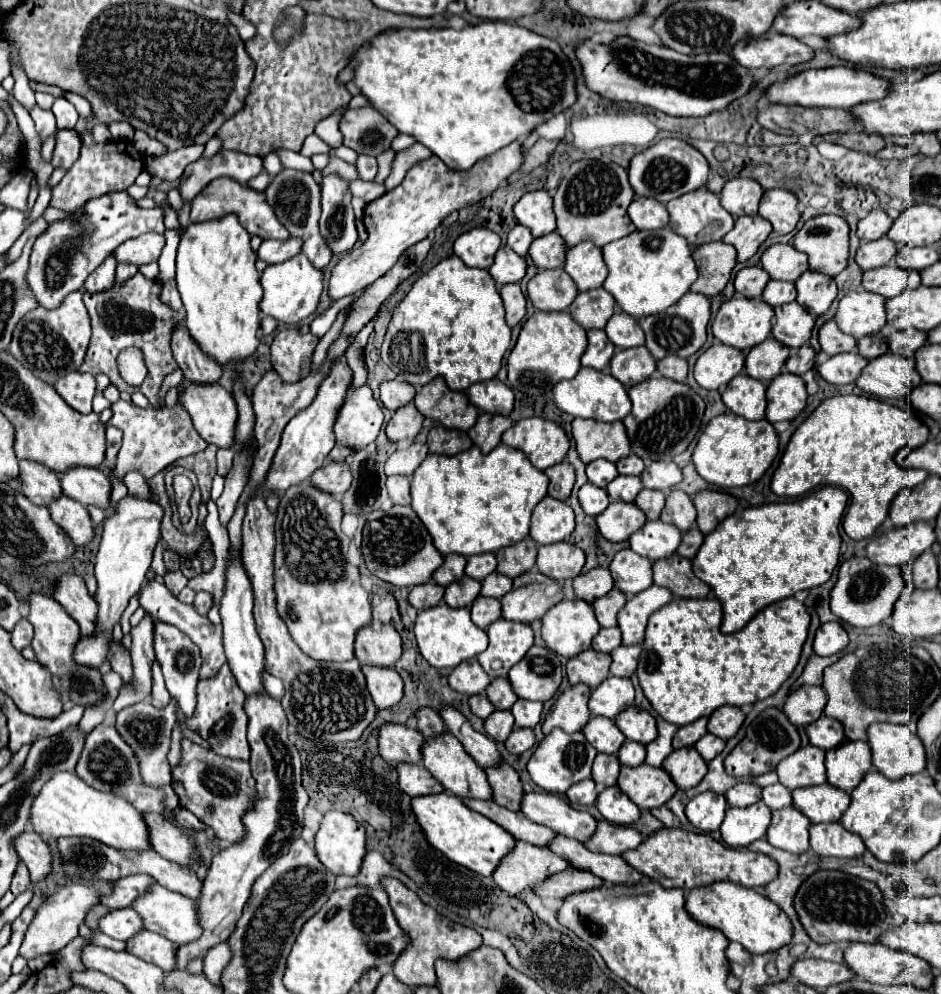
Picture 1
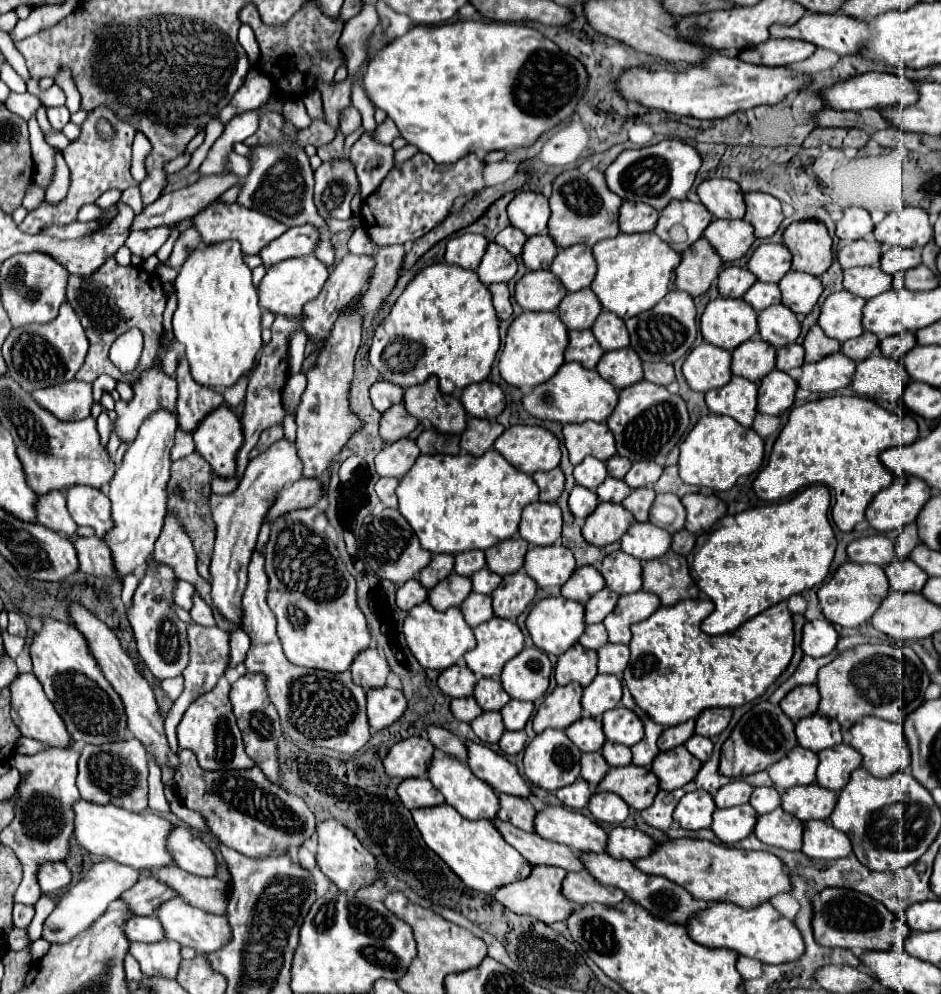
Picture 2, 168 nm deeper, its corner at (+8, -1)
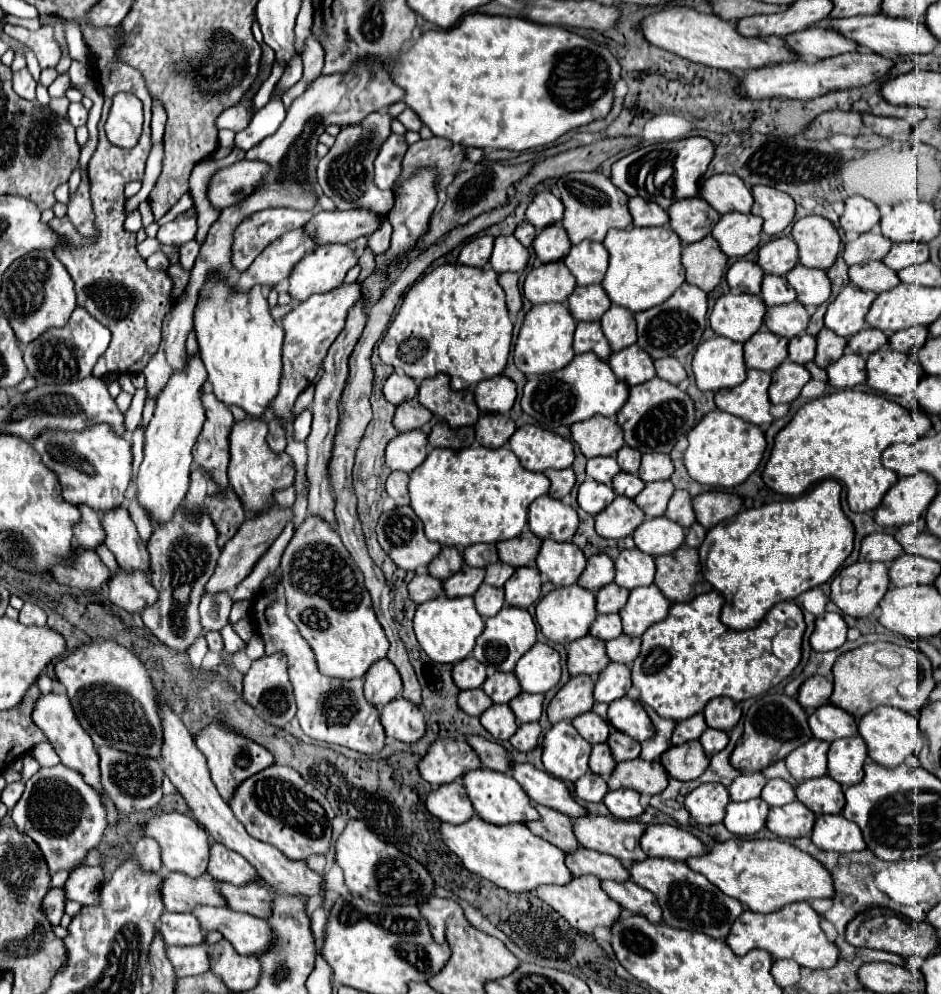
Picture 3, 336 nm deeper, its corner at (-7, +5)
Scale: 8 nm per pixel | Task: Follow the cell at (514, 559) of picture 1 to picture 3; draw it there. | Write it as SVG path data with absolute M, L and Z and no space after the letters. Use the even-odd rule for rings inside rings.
M523 531L521 535L497 543L497 551L503 563L511 567L525 567L525 565L535 565L535 557L541 549L541 539L533 535L531 531Z

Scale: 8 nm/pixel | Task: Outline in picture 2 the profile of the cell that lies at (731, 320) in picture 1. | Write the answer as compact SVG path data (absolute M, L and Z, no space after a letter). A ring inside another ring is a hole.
M718 297L706 305L700 317L700 331L706 343L734 351L758 333L756 317L758 313L744 299Z

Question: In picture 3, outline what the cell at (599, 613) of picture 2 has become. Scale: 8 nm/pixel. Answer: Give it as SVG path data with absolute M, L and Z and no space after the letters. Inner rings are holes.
M609 583L607 587L597 591L597 613L617 613L629 599L629 591L619 587L617 583Z

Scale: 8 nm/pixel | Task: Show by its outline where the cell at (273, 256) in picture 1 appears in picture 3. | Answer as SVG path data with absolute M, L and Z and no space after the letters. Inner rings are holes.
M365 209L335 211L335 213L319 211L303 227L303 231L317 245L329 245L329 243L347 245L357 237L371 235L379 227L379 223L381 223L379 215L373 215Z

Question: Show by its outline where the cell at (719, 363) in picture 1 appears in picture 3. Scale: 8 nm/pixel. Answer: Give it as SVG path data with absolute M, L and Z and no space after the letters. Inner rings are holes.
M715 335L701 343L693 355L693 373L701 391L737 387L745 381L743 345Z

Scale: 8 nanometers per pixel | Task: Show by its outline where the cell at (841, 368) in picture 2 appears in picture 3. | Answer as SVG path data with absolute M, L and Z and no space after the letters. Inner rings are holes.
M845 353L827 367L827 381L835 389L855 387L865 381L865 359L859 353Z

